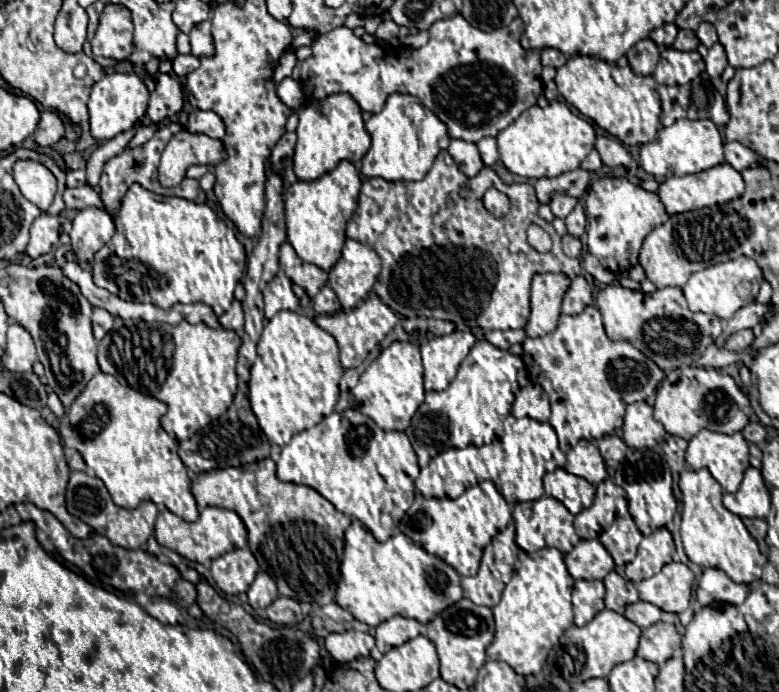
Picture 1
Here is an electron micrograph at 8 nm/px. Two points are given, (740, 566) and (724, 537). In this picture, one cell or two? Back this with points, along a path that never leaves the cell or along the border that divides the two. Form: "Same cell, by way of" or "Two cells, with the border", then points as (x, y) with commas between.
Same cell, by way of (730, 553)

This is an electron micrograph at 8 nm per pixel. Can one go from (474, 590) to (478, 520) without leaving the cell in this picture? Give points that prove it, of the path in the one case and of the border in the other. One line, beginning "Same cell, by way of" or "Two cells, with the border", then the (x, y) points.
Two cells, with the border (462, 577), (474, 576), (478, 572), (484, 549), (490, 543), (492, 543), (493, 539), (499, 533), (506, 531)

